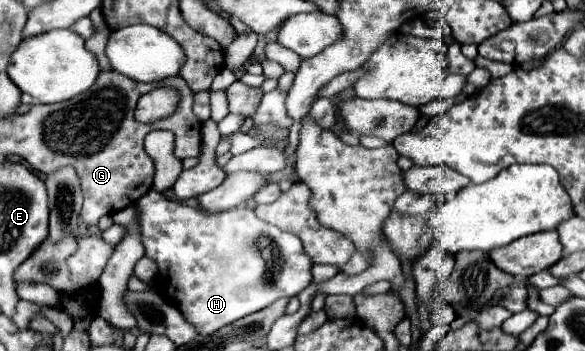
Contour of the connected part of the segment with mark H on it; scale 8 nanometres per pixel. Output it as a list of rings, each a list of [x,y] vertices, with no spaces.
[[[149,190],[139,202],[141,208],[141,242],[145,256],[155,260],[159,268],[161,292],[171,298],[181,314],[199,330],[199,334],[213,334],[215,330],[263,310],[281,296],[297,296],[311,282],[311,262],[295,234],[283,232],[277,226],[257,218],[253,208],[239,206],[225,212],[205,212],[167,200],[157,190]]]

